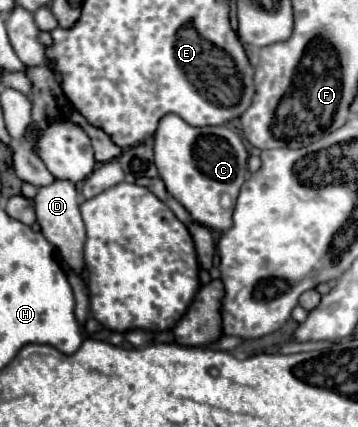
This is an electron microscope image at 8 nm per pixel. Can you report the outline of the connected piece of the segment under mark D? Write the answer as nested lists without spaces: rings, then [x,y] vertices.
[[[56,180],[54,184],[40,188],[34,198],[34,208],[36,208],[38,224],[42,226],[44,238],[58,248],[62,260],[68,264],[68,268],[72,272],[82,274],[86,232],[84,232],[84,222],[82,222],[80,210],[78,210],[78,192],[76,192],[74,184],[68,180]]]

